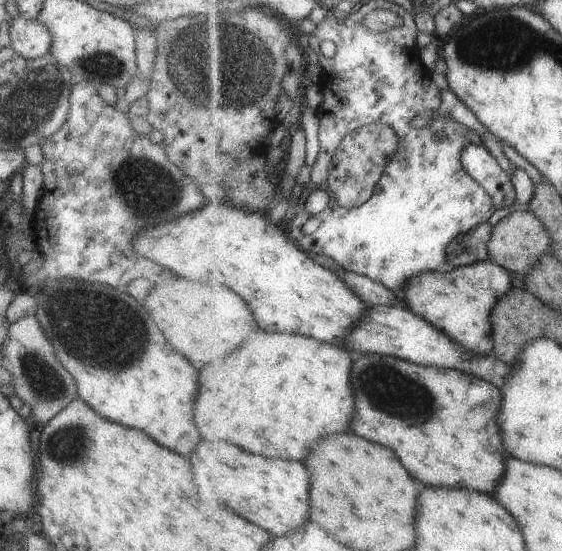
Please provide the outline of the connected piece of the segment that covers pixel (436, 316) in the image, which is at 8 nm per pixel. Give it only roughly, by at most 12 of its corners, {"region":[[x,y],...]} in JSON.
{"region":[[491,259],[421,273],[396,292],[466,350],[491,356],[513,288]]}

